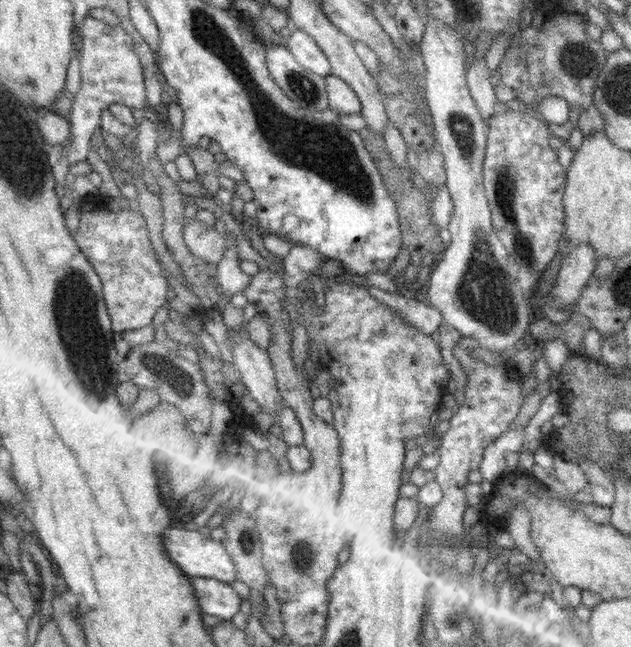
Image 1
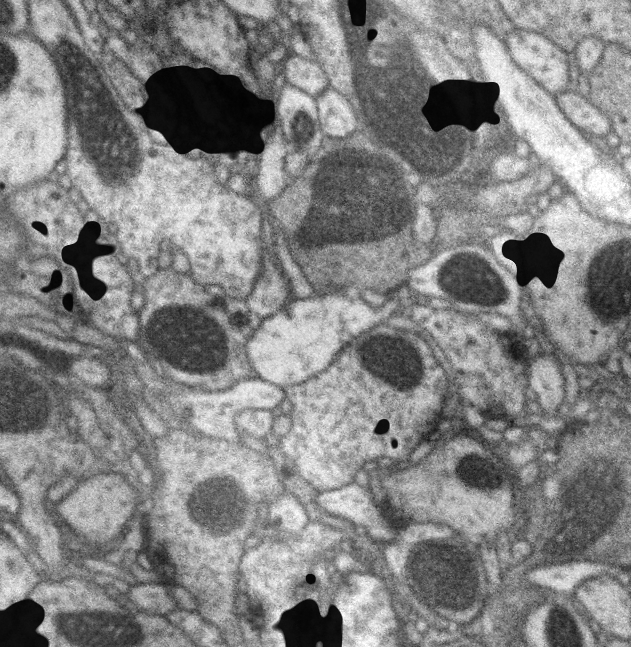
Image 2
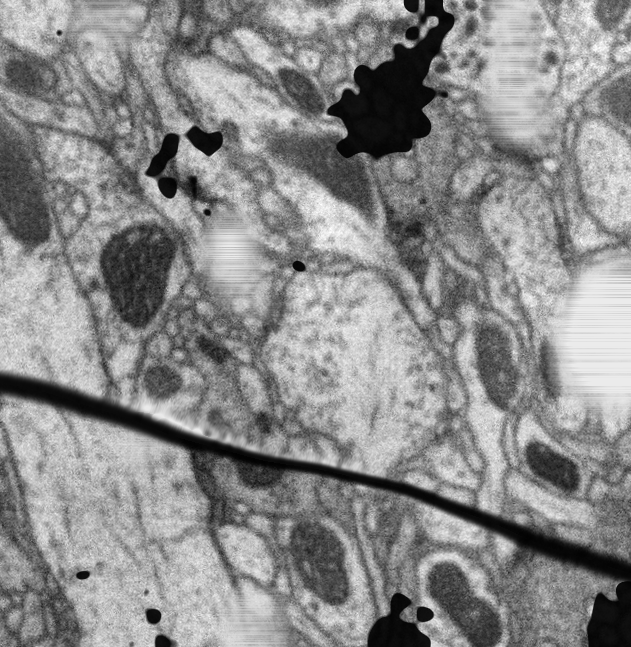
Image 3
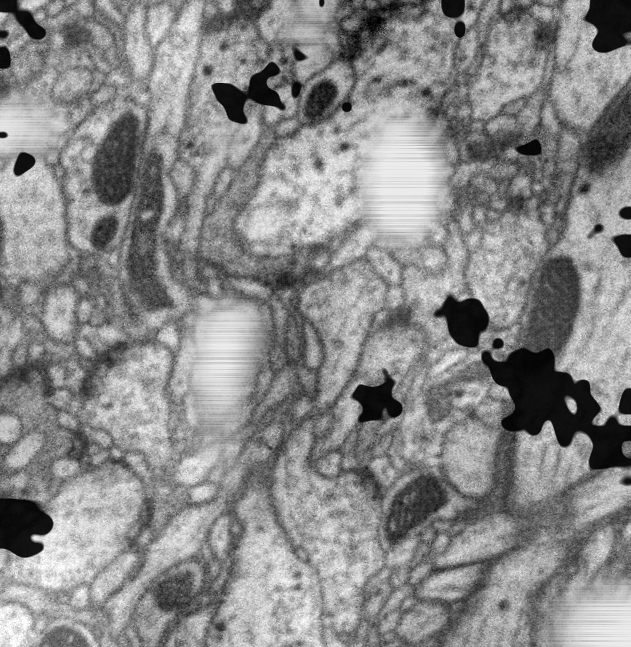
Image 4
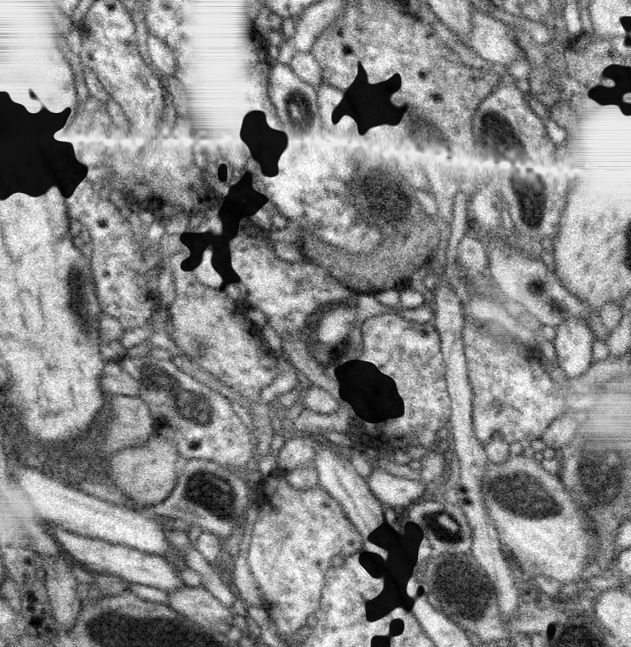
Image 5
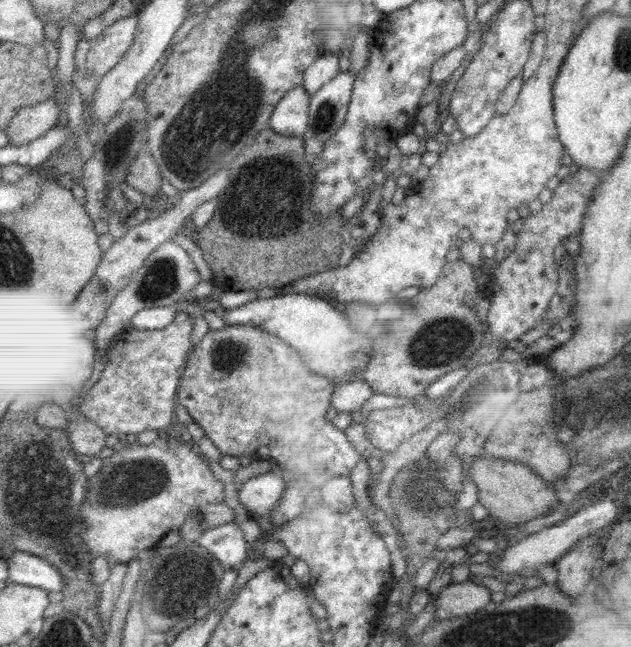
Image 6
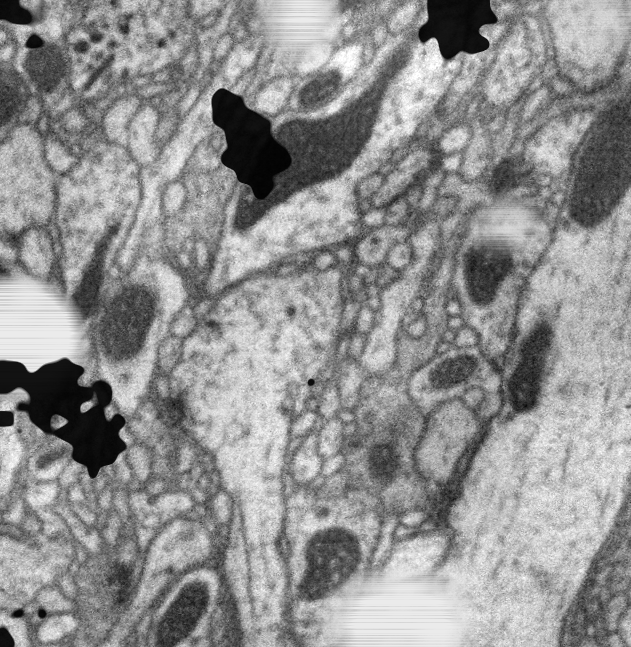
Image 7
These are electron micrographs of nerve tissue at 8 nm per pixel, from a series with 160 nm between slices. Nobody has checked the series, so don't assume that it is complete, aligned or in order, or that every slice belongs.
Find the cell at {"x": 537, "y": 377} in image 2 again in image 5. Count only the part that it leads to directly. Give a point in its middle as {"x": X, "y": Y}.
{"x": 572, "y": 344}

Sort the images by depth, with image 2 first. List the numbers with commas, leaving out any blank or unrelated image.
2, 6, 5, 4, 1, 7, 3

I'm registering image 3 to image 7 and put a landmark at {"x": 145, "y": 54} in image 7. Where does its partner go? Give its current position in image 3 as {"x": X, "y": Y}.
{"x": 475, "y": 56}

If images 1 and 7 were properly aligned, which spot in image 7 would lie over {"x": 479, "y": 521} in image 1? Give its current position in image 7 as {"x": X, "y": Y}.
{"x": 143, "y": 525}

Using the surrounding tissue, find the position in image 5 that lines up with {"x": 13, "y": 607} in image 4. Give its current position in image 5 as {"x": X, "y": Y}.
{"x": 625, "y": 607}

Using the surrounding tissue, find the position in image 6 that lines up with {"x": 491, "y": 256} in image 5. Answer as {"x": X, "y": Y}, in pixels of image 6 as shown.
{"x": 147, "y": 256}

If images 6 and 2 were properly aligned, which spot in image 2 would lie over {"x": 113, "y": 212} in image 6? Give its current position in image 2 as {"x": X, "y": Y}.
{"x": 517, "y": 212}

